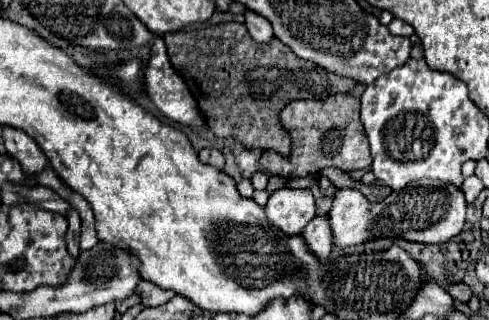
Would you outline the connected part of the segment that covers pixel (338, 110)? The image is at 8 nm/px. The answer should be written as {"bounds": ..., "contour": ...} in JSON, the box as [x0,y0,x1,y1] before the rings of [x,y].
{"bounds":[260,94,372,178],"contour":[[[334,94],[324,100],[292,100],[292,104],[280,112],[280,124],[292,140],[290,154],[282,156],[276,150],[266,150],[260,158],[262,168],[270,174],[288,178],[304,178],[328,166],[340,168],[344,172],[368,168],[372,164],[372,156],[368,138],[360,124],[358,108],[360,102],[350,94]]]}

